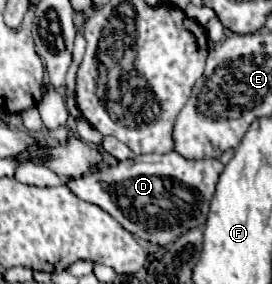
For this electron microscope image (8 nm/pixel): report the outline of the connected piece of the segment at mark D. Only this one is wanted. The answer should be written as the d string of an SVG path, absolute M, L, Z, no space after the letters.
M177 152L143 154L137 156L137 160L93 170L77 180L71 178L67 180L67 186L81 200L109 212L133 236L165 246L189 228L205 224L221 172L223 164L219 160L187 160Z

